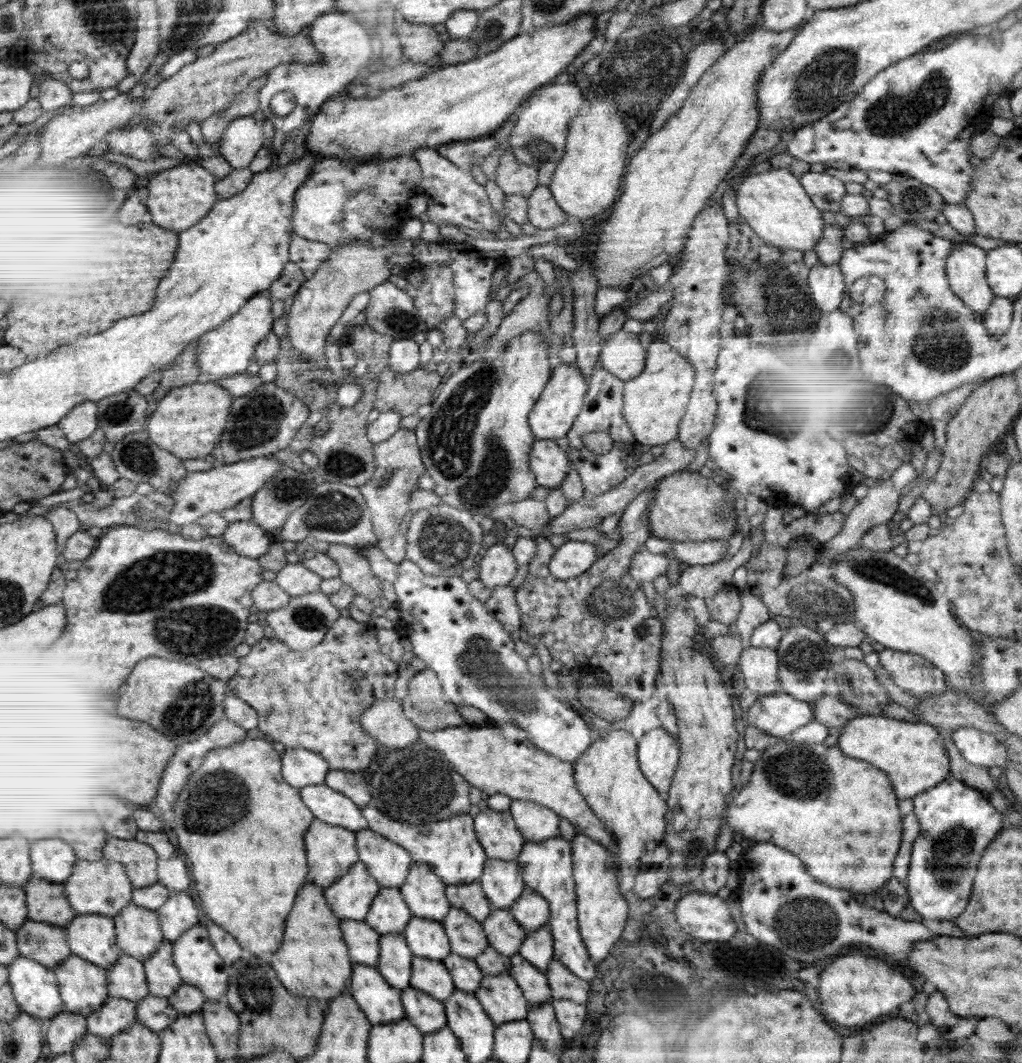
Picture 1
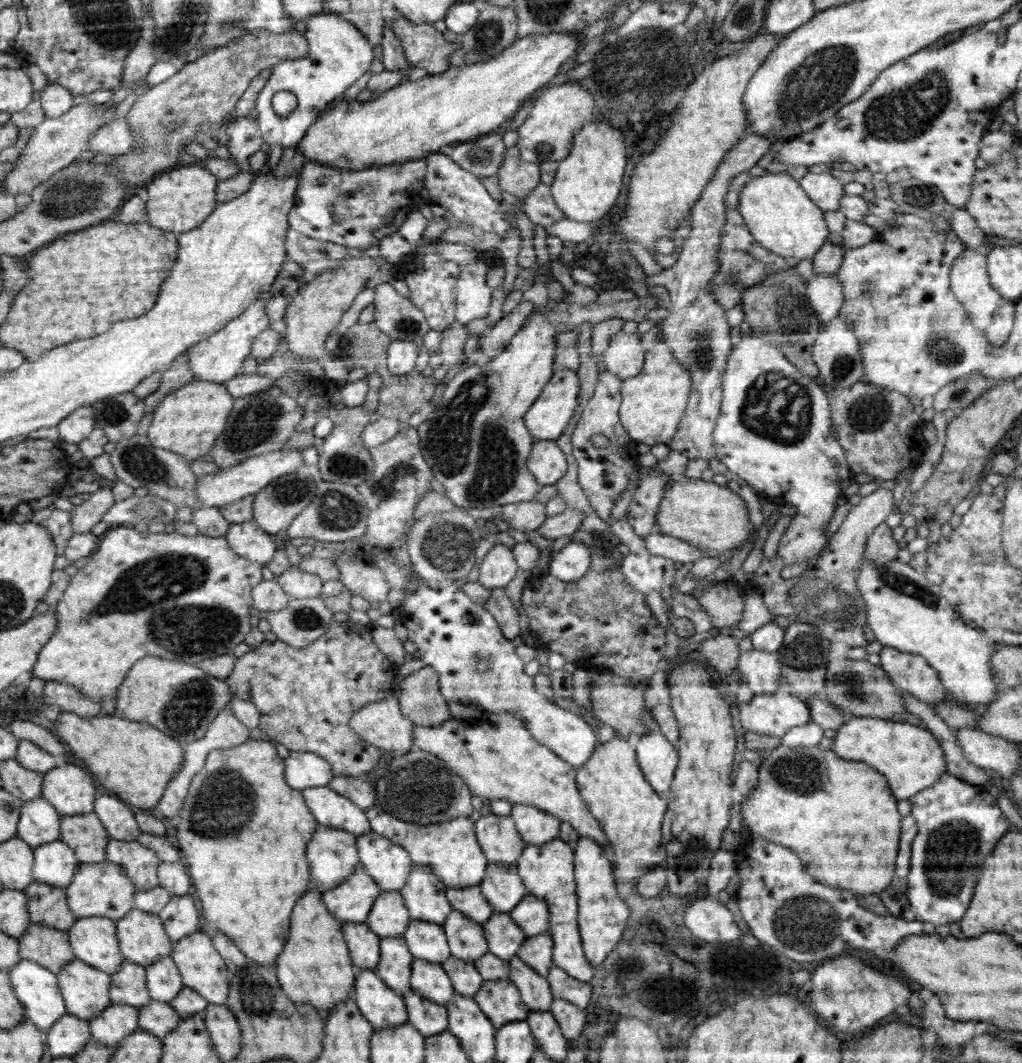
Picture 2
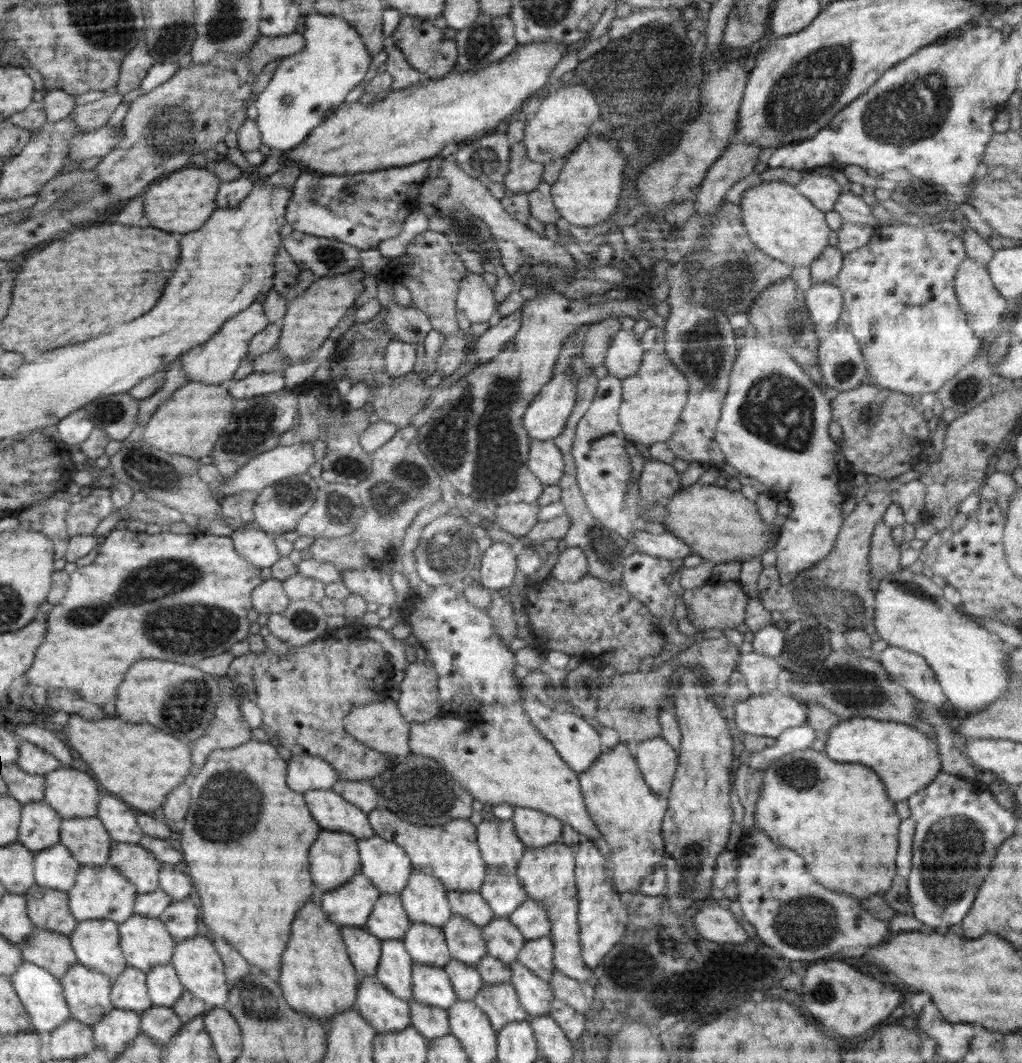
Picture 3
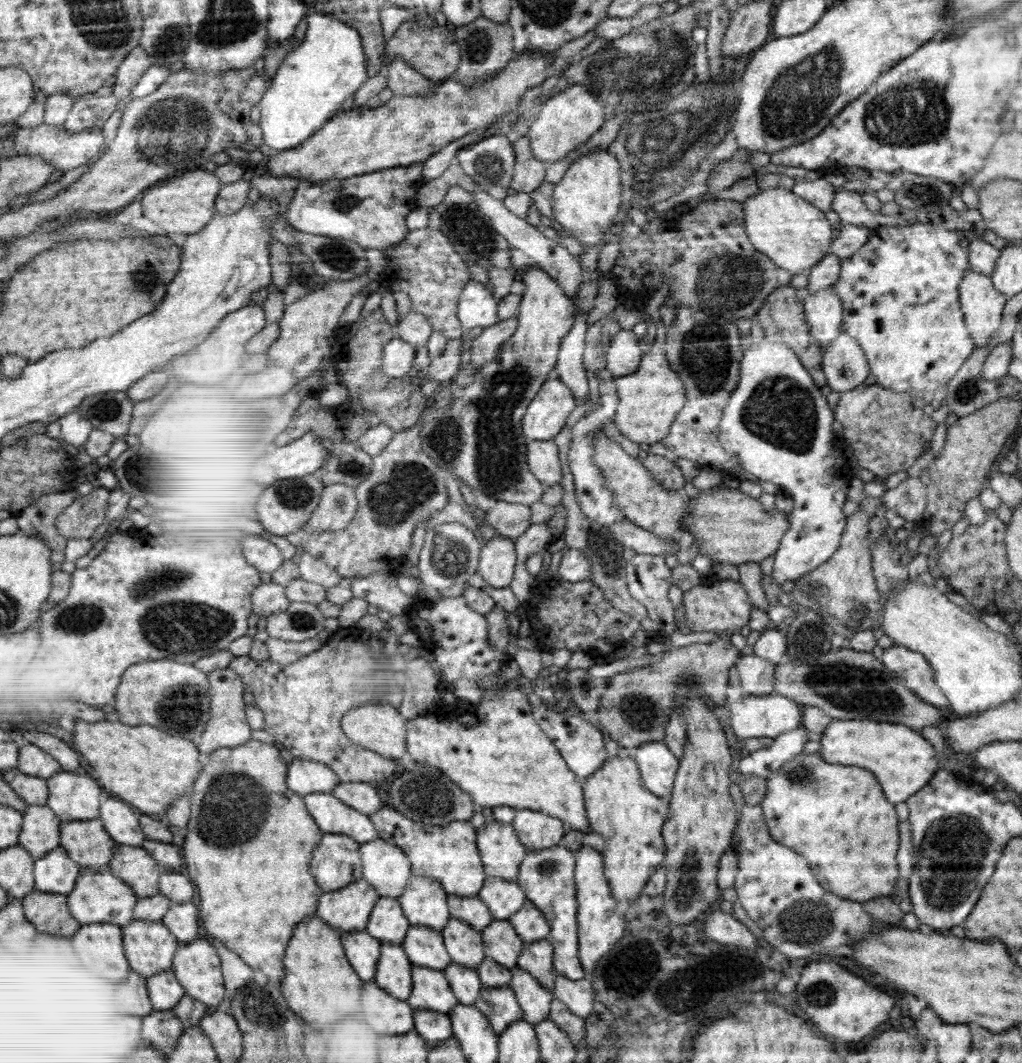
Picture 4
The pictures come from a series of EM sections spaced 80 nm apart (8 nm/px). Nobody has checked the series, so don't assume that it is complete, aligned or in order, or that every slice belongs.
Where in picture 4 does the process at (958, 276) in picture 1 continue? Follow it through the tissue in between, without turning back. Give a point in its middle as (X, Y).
(983, 305)

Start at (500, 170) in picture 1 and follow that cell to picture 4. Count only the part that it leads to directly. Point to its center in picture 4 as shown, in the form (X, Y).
(529, 174)

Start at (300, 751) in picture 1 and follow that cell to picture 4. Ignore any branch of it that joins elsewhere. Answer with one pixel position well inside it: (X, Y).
(306, 777)

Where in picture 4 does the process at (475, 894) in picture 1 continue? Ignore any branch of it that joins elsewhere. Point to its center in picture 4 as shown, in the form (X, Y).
(472, 909)

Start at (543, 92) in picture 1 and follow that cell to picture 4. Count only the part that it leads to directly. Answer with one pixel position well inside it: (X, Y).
(563, 123)

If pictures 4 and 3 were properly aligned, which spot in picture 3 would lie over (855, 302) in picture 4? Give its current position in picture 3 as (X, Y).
(855, 302)

